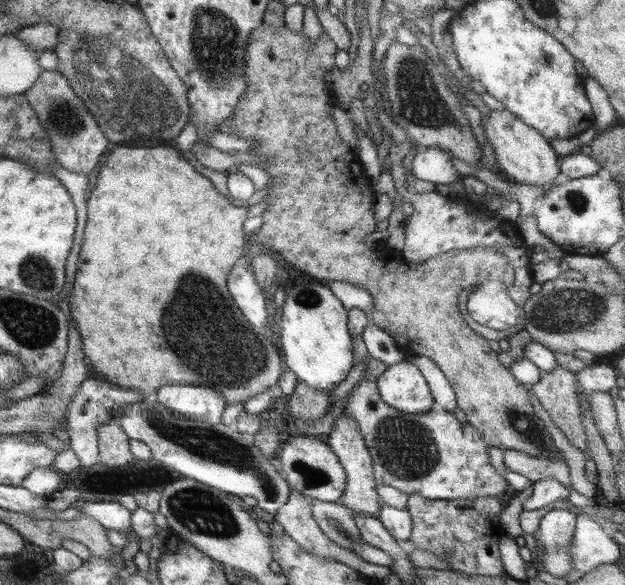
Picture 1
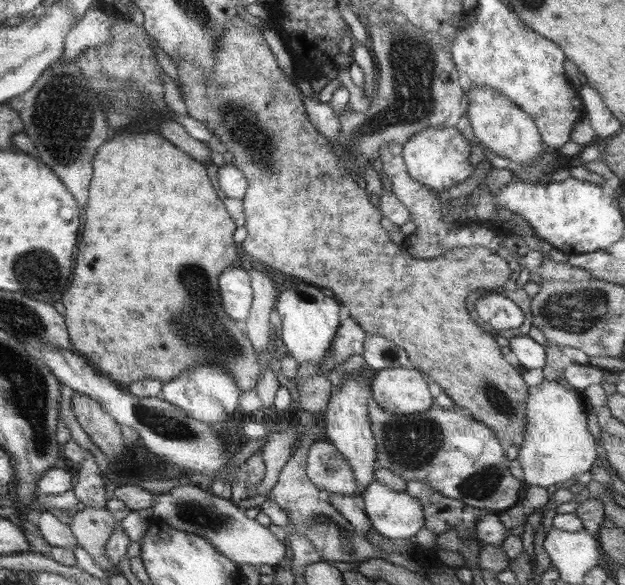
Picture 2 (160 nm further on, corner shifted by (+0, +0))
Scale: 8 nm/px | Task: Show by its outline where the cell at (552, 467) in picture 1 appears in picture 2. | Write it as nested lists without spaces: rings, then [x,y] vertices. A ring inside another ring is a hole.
[[[544,379],[540,384],[529,388],[525,403],[528,426],[524,430],[517,457],[524,472],[524,482],[548,488],[559,486],[566,480],[576,480],[579,475],[588,472],[598,458],[597,444],[588,431],[588,408],[578,392],[570,392],[558,381]]]

